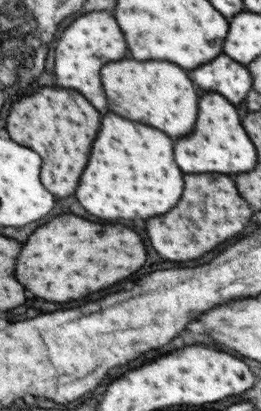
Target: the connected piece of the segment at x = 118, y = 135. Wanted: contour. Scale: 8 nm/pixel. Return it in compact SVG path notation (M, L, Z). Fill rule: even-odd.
M108 114L92 146L90 162L80 178L76 196L80 204L94 216L104 220L116 218L150 218L166 214L182 196L184 182L178 164L174 162L172 138L164 132Z

